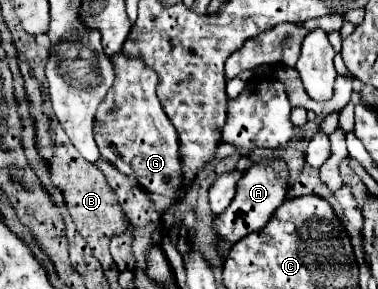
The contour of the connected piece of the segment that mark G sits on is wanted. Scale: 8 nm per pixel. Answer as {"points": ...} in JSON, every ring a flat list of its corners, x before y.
{"points":[[124,52,116,54,112,64,116,80,94,116,94,136,100,154,122,174,136,178,146,190,180,200,184,196,182,164,178,156,180,142,156,96,158,76,152,68,146,68,142,60,130,58]]}

